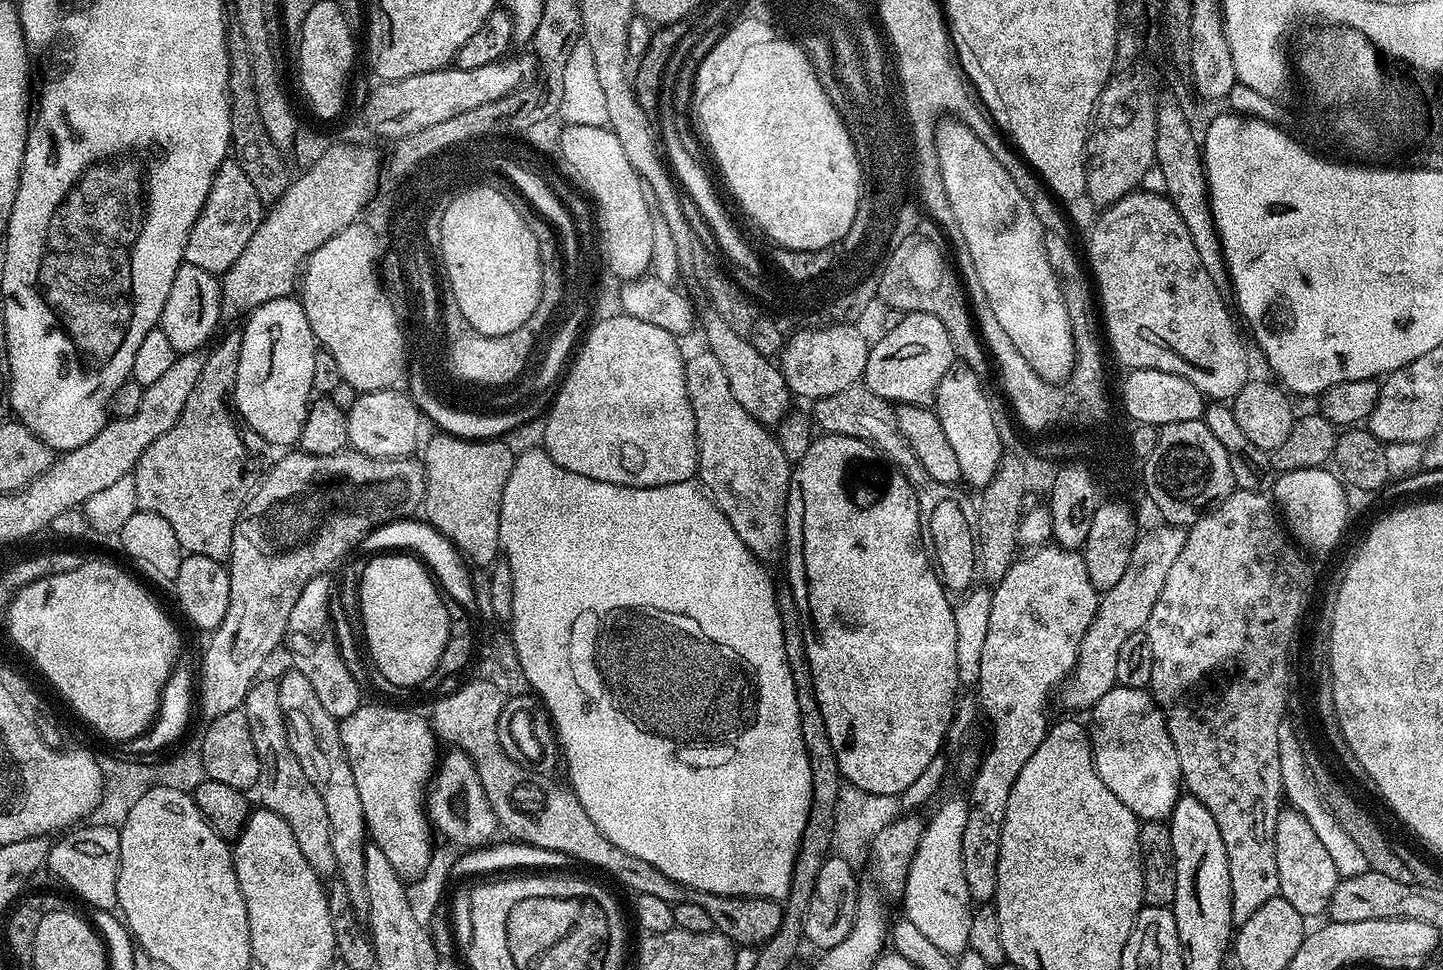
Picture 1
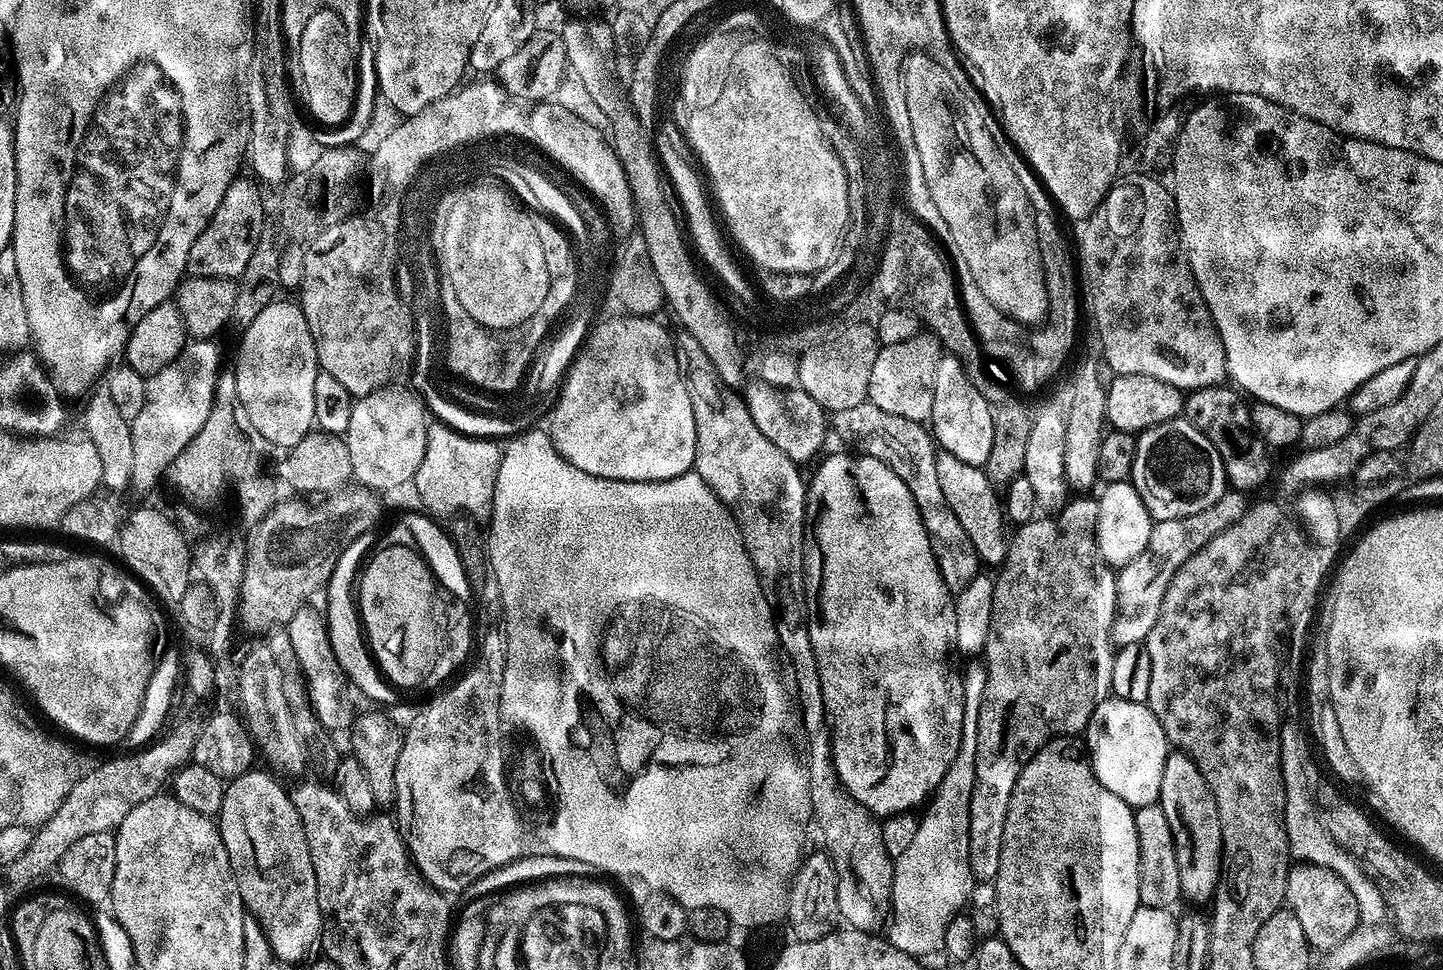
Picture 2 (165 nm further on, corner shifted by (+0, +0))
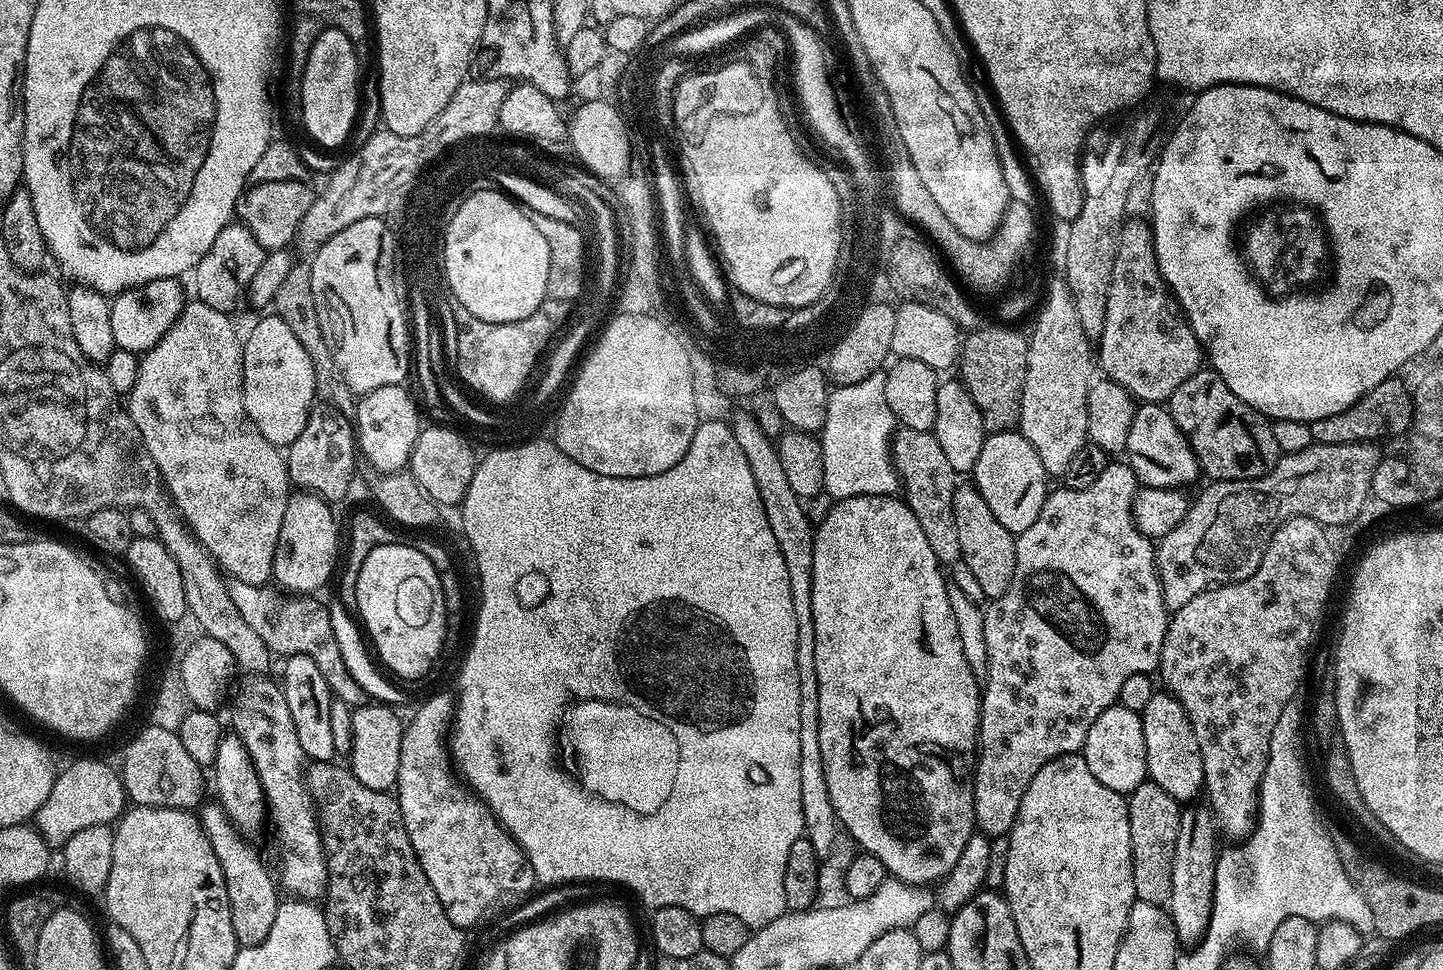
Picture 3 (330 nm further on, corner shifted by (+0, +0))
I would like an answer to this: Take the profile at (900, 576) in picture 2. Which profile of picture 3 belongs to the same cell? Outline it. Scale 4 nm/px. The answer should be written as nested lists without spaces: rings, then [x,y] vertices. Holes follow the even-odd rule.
[[[879,494],[876,496],[854,496],[844,499],[837,499],[832,505],[832,509],[826,518],[815,529],[812,545],[814,546],[814,566],[812,567],[812,605],[814,606],[814,666],[818,670],[818,742],[822,746],[822,766],[826,774],[826,786],[830,790],[830,802],[834,806],[837,819],[847,830],[856,838],[863,851],[876,856],[882,862],[888,872],[889,877],[904,879],[909,882],[928,882],[924,880],[934,880],[940,882],[944,876],[950,874],[954,864],[962,855],[963,847],[976,828],[974,818],[974,794],[972,793],[972,781],[974,779],[974,765],[976,763],[978,748],[978,727],[979,727],[979,697],[980,688],[978,678],[973,675],[970,666],[966,666],[966,654],[962,654],[962,638],[958,638],[958,622],[954,622],[954,610],[950,606],[948,597],[949,581],[940,571],[942,565],[939,558],[930,550],[930,542],[926,542],[926,534],[922,526],[918,526],[918,518],[908,509],[908,505],[903,499],[897,498],[892,494]]]

